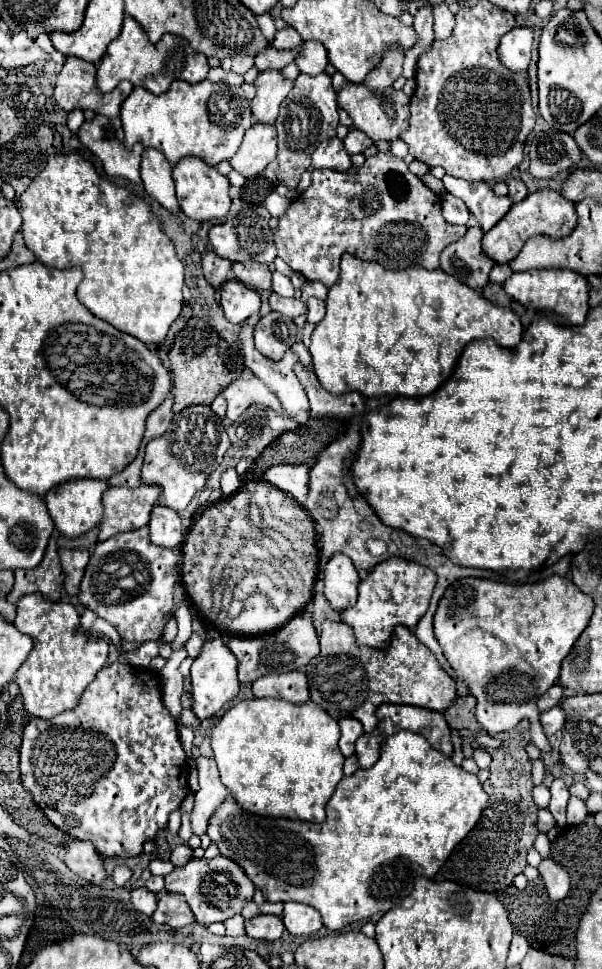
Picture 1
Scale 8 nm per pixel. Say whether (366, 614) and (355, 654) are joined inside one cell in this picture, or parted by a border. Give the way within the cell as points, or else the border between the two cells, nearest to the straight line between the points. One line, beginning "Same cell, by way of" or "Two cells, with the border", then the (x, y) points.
Two cells, with the border (339, 619), (353, 628), (358, 644), (383, 651), (390, 647), (394, 630), (399, 625), (405, 626), (410, 630)

